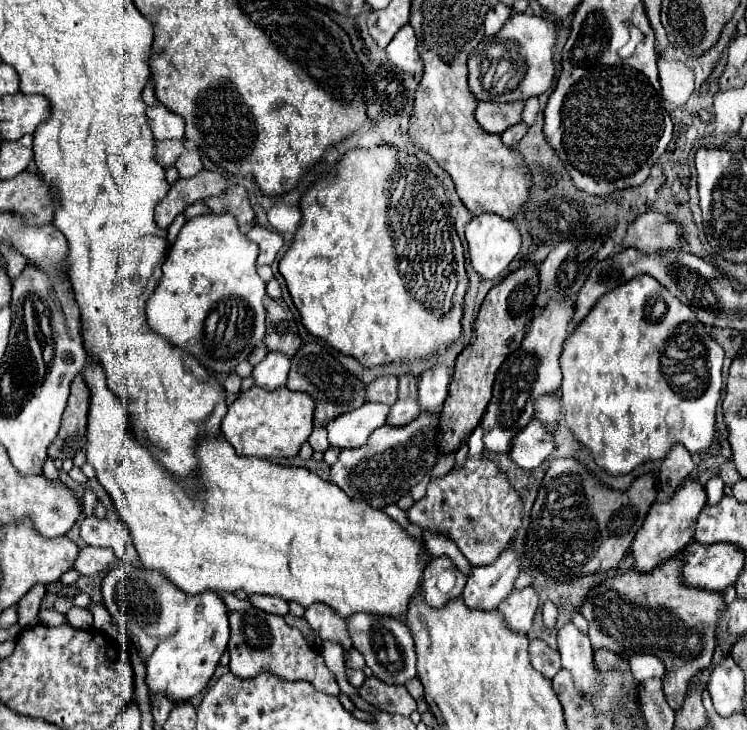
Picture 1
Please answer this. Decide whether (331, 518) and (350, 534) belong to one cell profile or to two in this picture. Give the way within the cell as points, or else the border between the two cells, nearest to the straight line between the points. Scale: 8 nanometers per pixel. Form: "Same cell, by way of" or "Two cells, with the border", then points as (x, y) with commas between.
Same cell, by way of (341, 523)

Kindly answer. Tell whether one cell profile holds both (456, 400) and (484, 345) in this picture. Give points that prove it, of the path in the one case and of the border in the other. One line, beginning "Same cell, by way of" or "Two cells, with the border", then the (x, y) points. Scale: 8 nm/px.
Same cell, by way of (461, 391), (486, 361)

